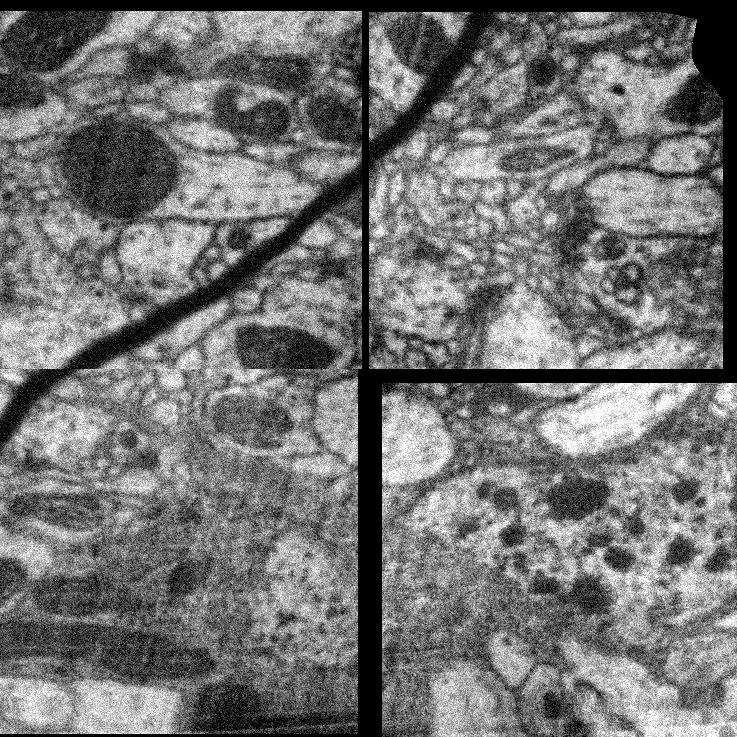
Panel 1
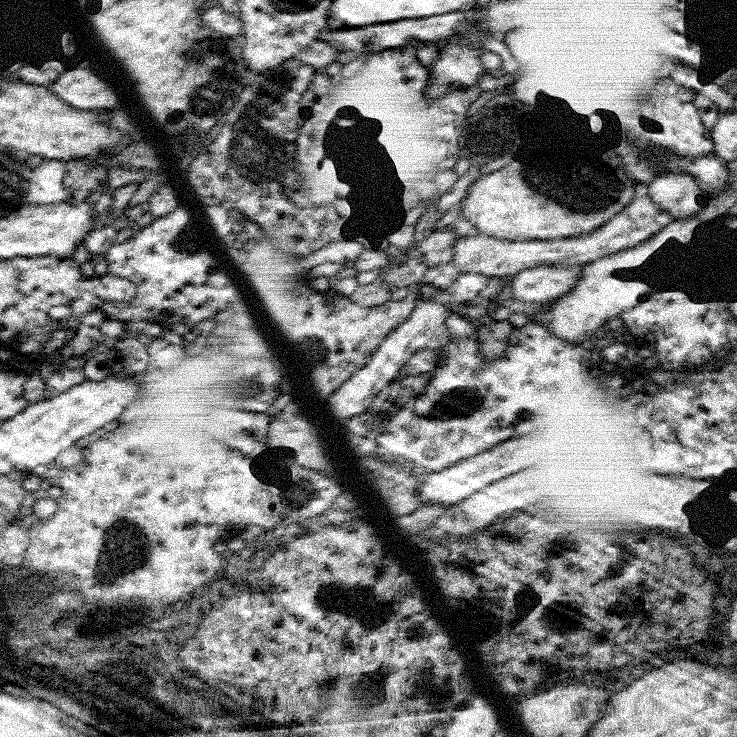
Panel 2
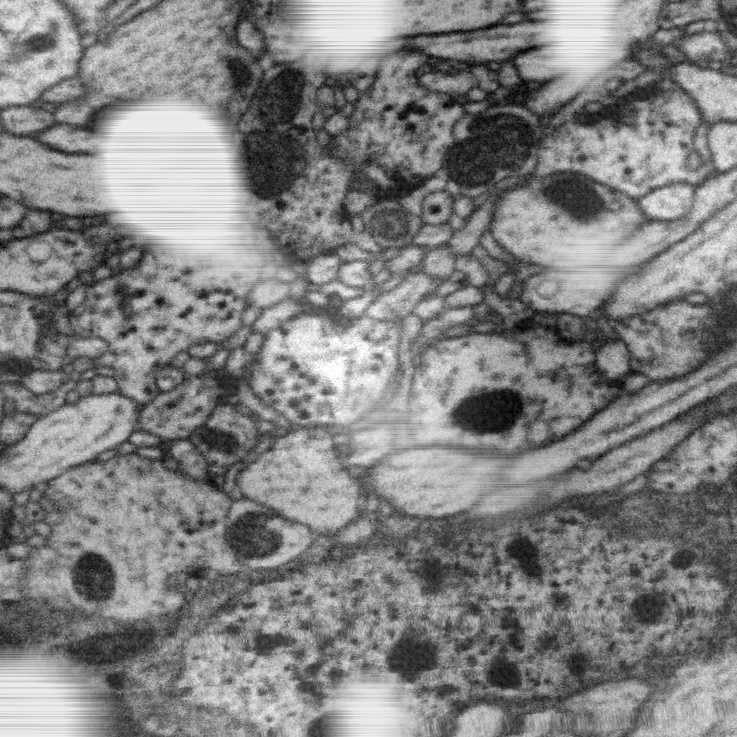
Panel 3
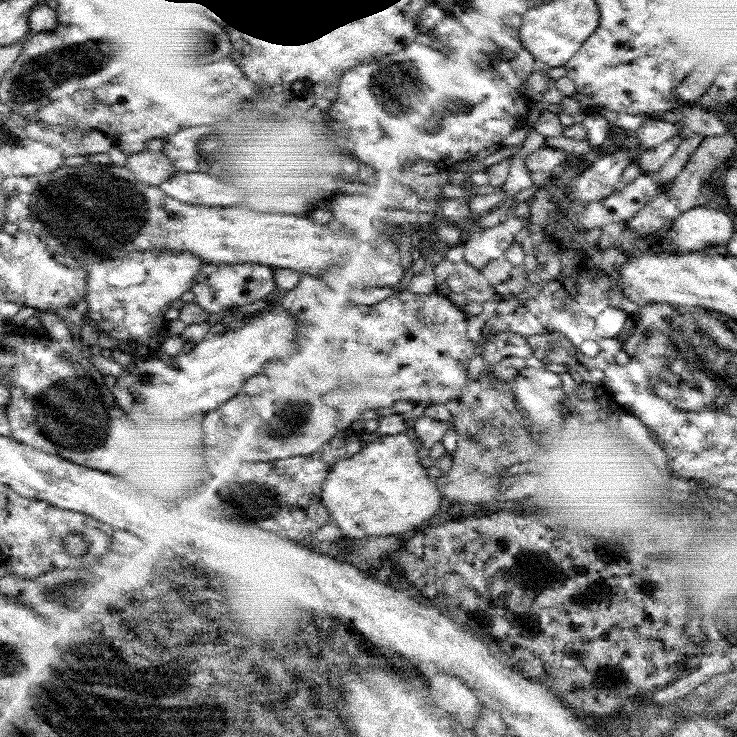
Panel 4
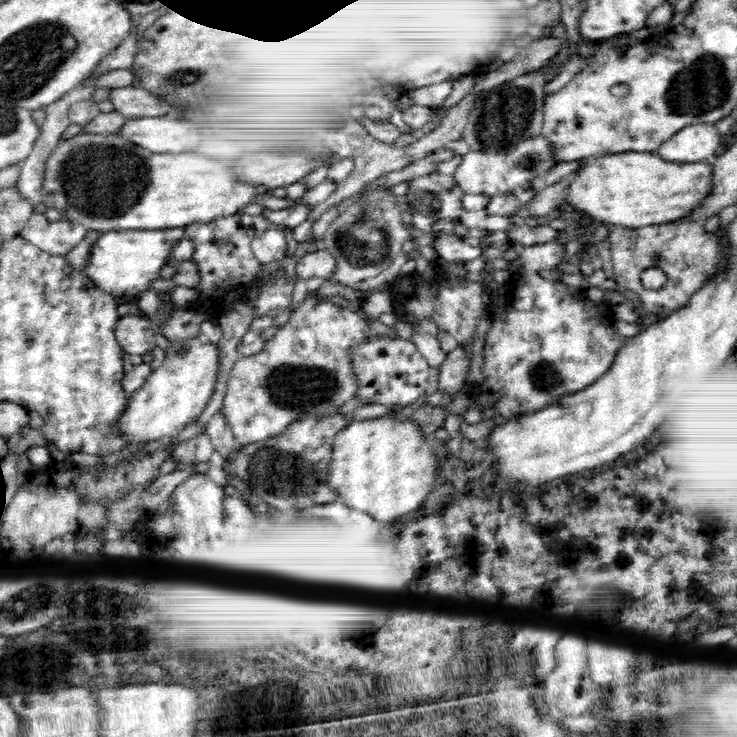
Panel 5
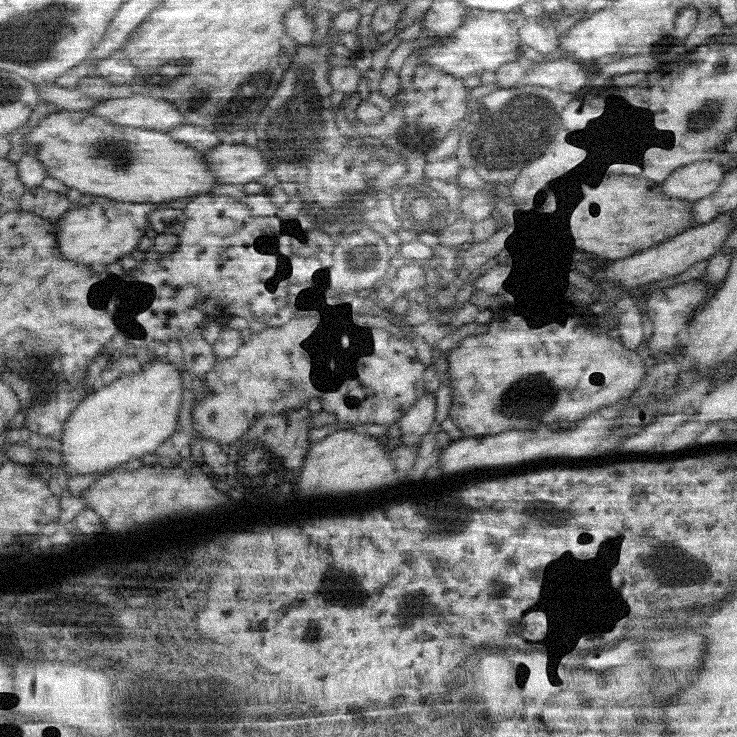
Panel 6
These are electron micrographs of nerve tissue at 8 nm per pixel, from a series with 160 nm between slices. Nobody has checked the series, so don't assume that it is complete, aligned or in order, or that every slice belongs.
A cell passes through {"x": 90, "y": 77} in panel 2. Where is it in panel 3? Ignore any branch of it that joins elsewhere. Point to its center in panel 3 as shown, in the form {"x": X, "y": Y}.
{"x": 62, "y": 137}

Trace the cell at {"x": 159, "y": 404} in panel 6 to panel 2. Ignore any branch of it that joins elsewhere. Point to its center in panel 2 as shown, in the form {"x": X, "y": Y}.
{"x": 33, "y": 438}

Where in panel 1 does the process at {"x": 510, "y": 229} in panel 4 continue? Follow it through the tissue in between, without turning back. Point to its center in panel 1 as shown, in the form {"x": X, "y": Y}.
{"x": 564, "y": 111}

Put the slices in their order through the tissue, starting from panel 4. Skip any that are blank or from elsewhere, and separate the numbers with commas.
4, 1, 5, 6, 3, 2

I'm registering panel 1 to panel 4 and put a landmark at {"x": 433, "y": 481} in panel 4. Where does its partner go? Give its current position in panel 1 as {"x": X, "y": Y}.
{"x": 470, "y": 419}

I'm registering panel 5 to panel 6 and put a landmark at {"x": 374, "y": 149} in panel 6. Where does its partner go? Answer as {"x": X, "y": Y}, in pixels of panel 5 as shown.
{"x": 365, "y": 150}

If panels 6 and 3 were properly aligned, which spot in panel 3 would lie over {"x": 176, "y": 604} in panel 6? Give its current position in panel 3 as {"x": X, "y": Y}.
{"x": 166, "y": 664}

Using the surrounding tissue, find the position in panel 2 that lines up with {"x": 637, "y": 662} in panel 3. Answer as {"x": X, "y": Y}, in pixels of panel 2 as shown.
{"x": 633, "y": 648}

